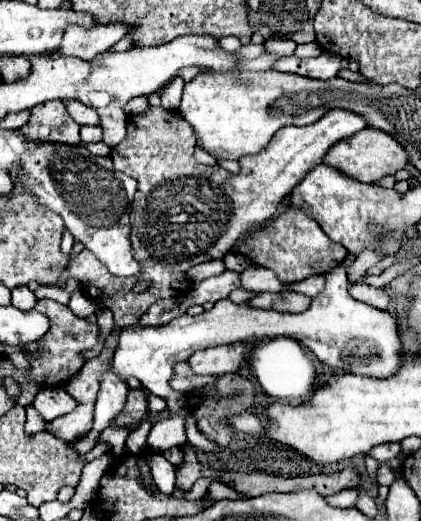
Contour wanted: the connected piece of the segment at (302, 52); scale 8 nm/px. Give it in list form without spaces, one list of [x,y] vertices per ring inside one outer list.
[[[312,42],[312,44],[300,44],[296,48],[296,56],[298,58],[314,58],[314,56],[320,56],[320,54],[322,54],[322,50],[320,50],[320,46],[316,42]]]

